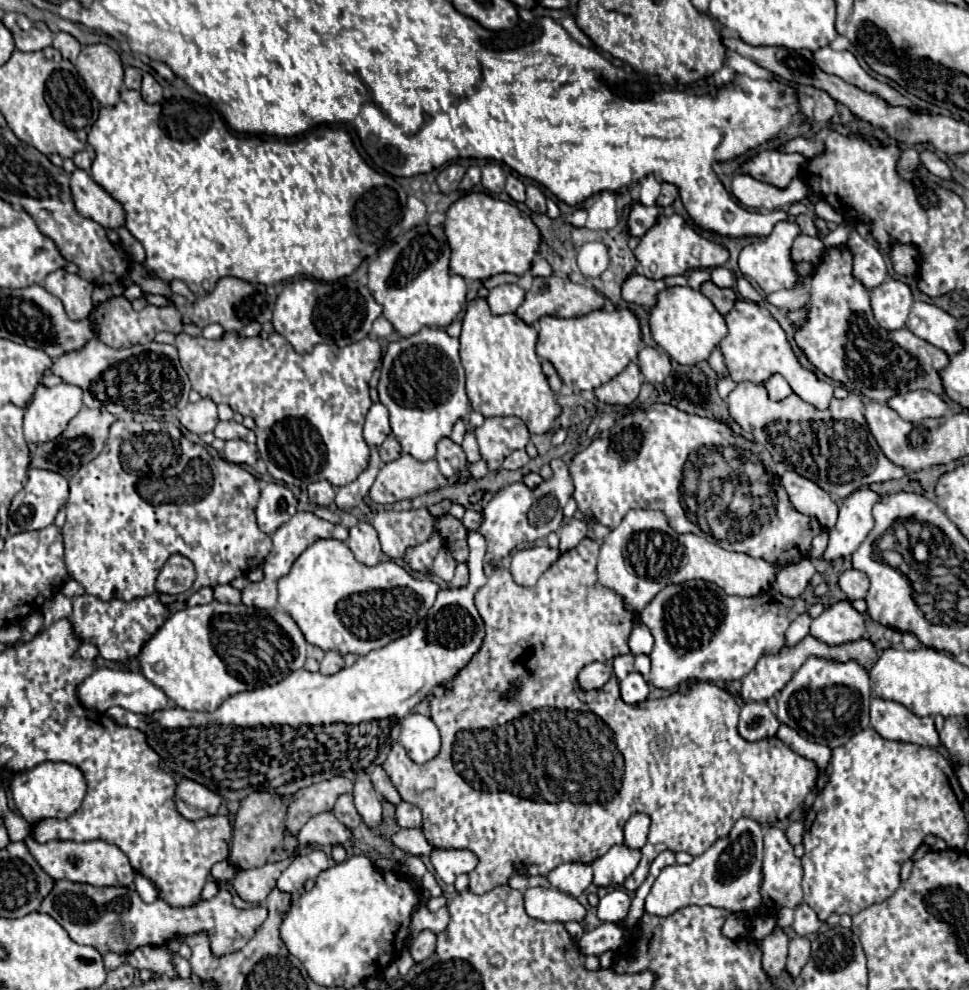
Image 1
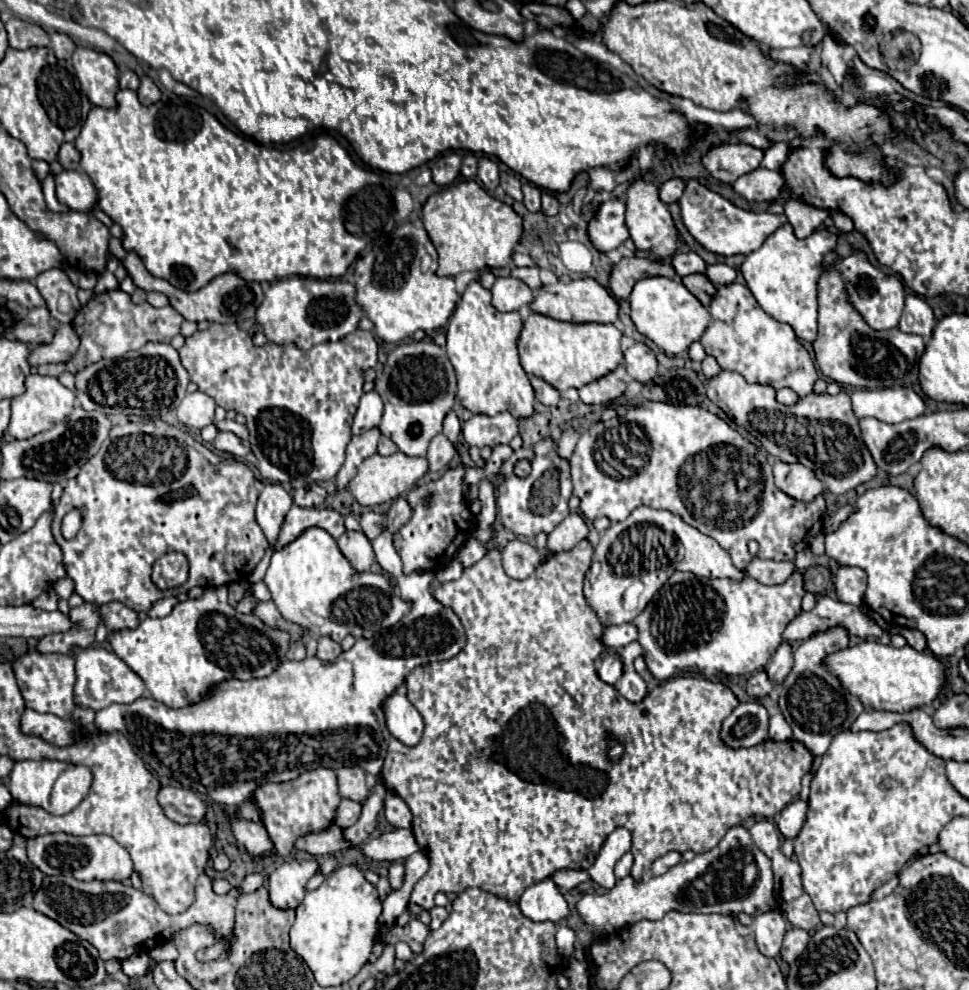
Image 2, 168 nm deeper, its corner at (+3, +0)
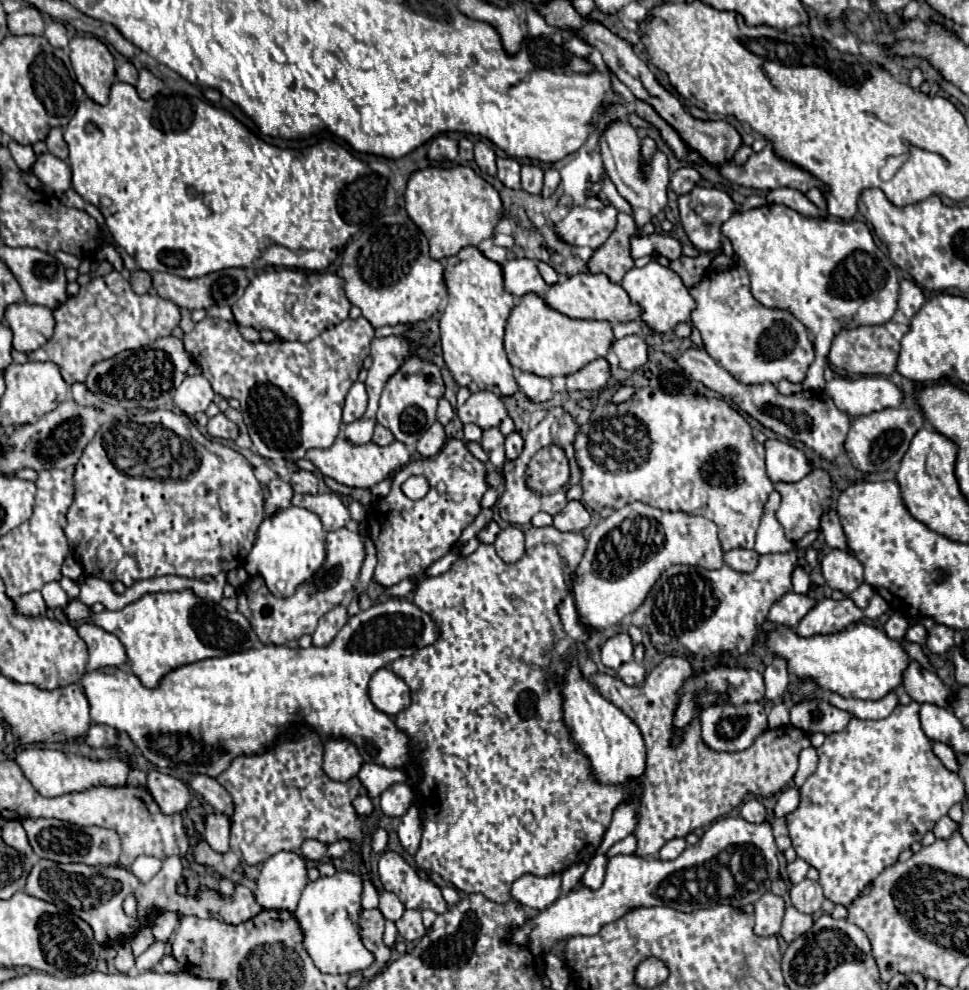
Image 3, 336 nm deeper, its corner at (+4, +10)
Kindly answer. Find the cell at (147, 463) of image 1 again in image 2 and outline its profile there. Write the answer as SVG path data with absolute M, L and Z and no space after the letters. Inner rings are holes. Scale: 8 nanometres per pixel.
M160 418L126 422L124 426L116 424L110 430L110 436L102 442L98 454L92 456L80 468L80 474L64 488L52 524L54 538L64 552L66 574L74 580L76 592L86 602L108 604L118 600L136 612L148 612L156 600L168 594L150 580L154 562L168 552L182 552L190 562L188 580L172 590L172 594L188 592L194 586L224 586L246 580L252 574L268 550L268 540L254 518L254 508L264 483L254 478L252 470L244 462L234 458L210 462L208 456L214 454L194 442L188 442L184 432L168 426ZM72 508L82 508L84 518L78 534L72 540L64 540L60 524L64 514Z

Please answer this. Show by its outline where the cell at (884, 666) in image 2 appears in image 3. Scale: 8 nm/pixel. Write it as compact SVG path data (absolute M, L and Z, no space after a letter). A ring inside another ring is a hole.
M867 624L849 626L843 632L827 636L801 638L791 628L779 626L769 634L769 652L781 656L789 664L789 672L799 678L811 676L821 688L841 694L843 698L881 700L903 684L903 672L911 662L907 650L899 640L889 638L883 630Z

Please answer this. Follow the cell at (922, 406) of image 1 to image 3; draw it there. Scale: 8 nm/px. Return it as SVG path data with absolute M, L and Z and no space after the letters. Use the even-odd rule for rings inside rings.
M839 376L827 382L825 392L833 398L839 410L847 412L853 418L879 412L885 408L897 408L905 400L903 390L883 376Z

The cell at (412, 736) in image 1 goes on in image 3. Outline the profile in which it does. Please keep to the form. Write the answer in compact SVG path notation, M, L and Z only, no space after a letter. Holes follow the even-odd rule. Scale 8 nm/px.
M381 668L379 672L375 672L369 686L371 684L373 684L373 704L381 712L397 716L399 712L403 712L403 708L411 706L411 692L407 684L399 676L395 676L395 672L391 672L389 668Z

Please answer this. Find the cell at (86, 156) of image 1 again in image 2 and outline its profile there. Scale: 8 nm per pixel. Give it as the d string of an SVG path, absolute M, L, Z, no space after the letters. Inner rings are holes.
M64 142L64 144L60 146L58 162L62 164L62 168L64 168L64 170L78 170L78 168L80 168L80 154L76 152L74 144Z

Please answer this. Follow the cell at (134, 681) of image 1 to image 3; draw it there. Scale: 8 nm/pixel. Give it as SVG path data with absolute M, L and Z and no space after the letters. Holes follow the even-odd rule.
M79 624L77 632L89 650L87 672L95 672L105 666L121 668L121 664L127 662L127 652L117 636L97 628L95 624Z

